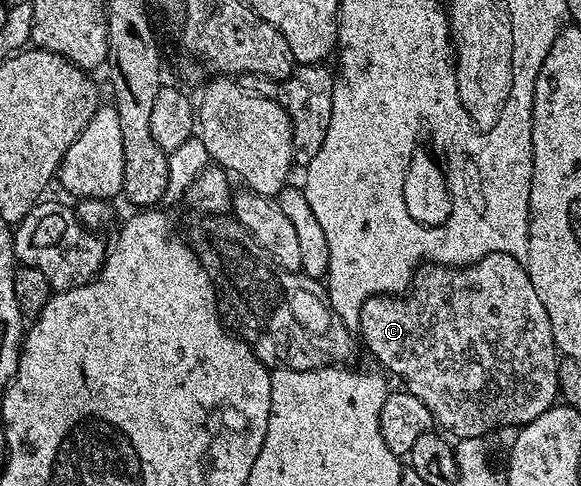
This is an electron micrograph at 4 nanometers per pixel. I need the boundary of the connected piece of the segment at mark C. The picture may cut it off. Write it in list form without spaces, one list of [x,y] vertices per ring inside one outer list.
[[[493,253],[478,260],[477,263],[461,268],[440,265],[422,266],[414,275],[411,290],[408,293],[402,294],[400,297],[396,295],[376,295],[366,301],[359,313],[357,327],[359,328],[360,342],[361,339],[365,342],[366,349],[386,367],[384,370],[390,376],[392,376],[391,374],[398,375],[405,382],[402,383],[404,390],[411,392],[415,397],[419,397],[419,401],[423,401],[423,405],[427,405],[427,409],[433,414],[434,424],[442,432],[448,433],[450,436],[455,435],[453,437],[458,440],[479,437],[505,426],[520,429],[526,423],[535,421],[535,417],[539,417],[547,408],[558,402],[557,364],[559,362],[559,352],[551,329],[551,317],[547,317],[547,309],[543,305],[543,301],[539,301],[537,290],[531,285],[531,279],[525,271],[524,264],[511,255]]]

